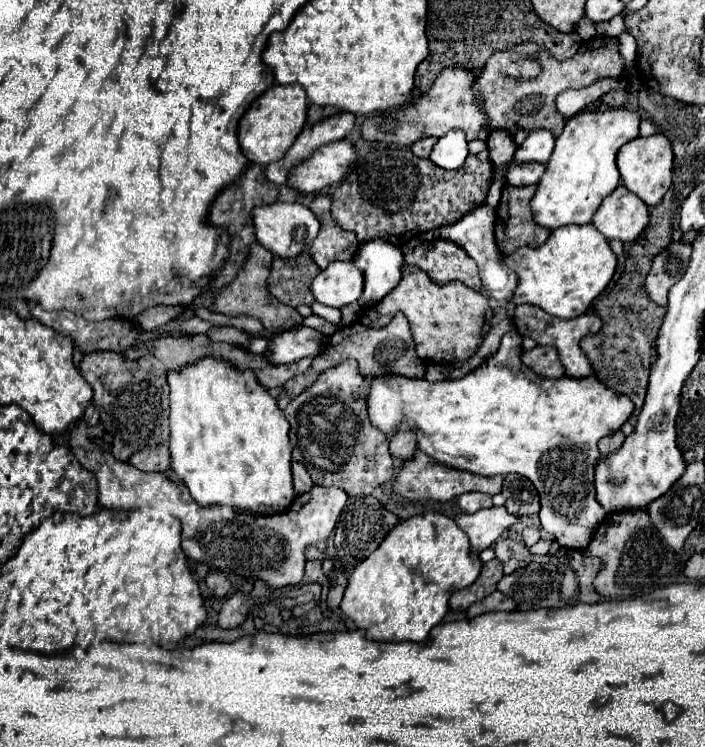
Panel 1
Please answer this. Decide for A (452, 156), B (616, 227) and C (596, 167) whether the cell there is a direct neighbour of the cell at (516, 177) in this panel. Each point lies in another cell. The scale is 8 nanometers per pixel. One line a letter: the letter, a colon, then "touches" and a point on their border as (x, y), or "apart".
A: apart
B: apart
C: touches (541, 175)

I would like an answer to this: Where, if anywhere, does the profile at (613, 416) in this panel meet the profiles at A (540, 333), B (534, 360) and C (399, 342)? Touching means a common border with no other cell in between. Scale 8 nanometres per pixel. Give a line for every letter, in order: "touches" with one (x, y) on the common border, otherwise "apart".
A: touches (578, 377)
B: touches (535, 371)
C: touches (398, 375)

